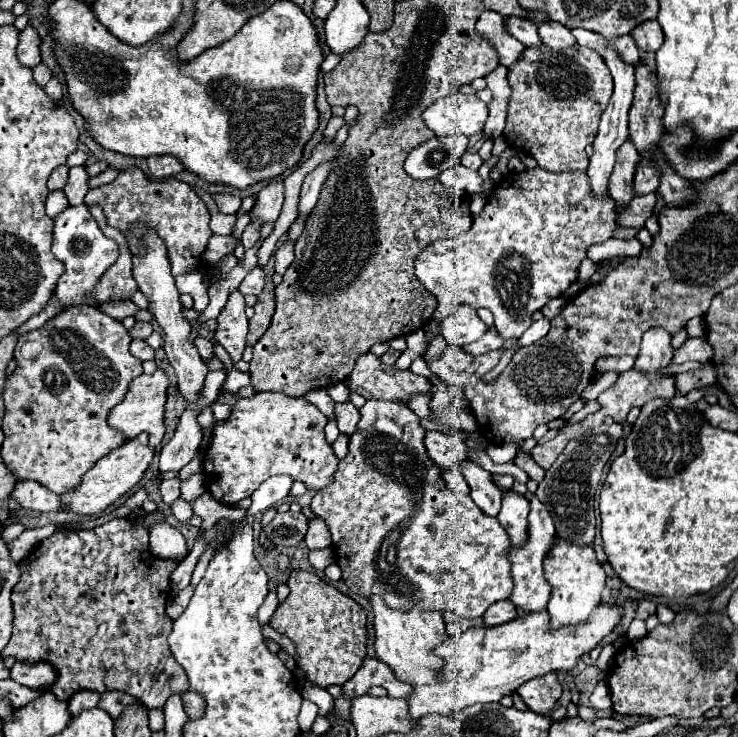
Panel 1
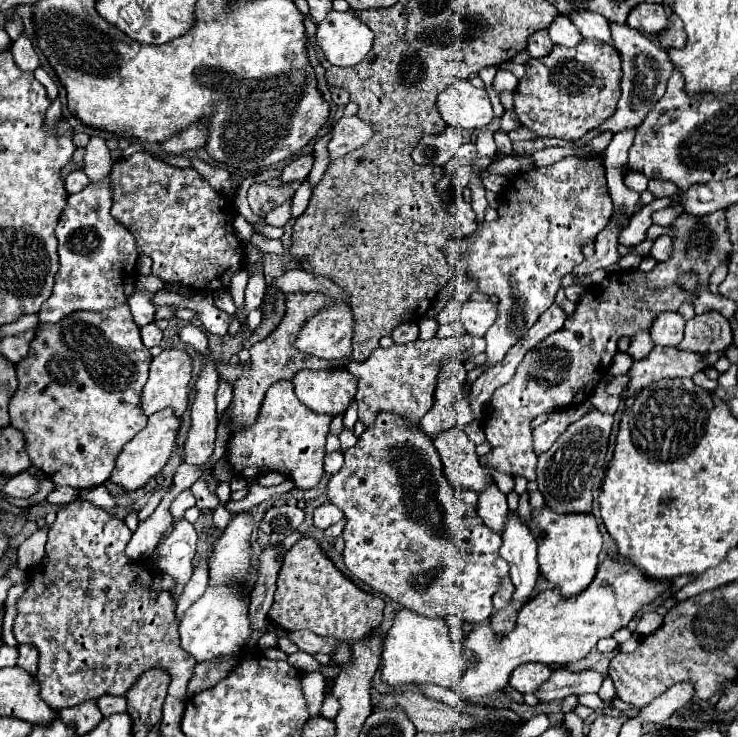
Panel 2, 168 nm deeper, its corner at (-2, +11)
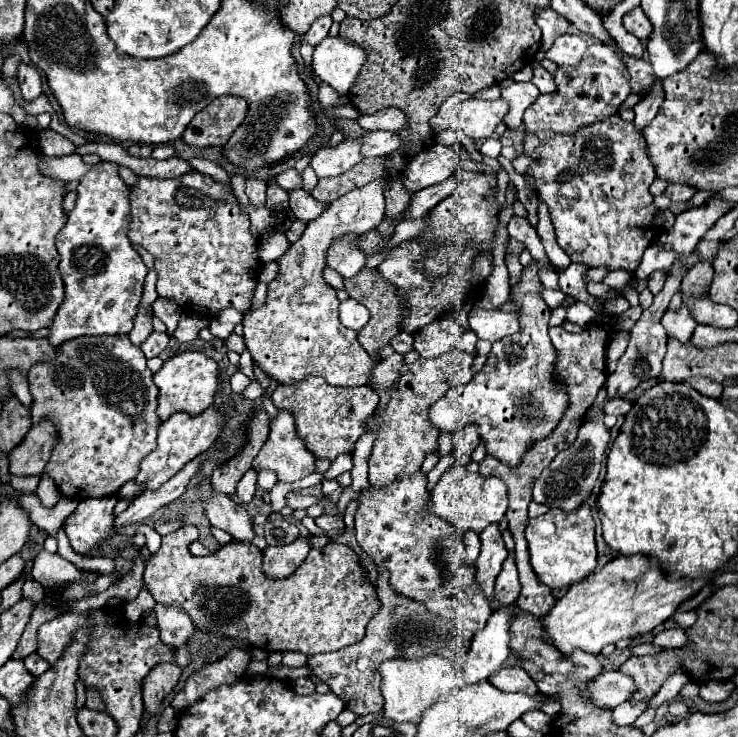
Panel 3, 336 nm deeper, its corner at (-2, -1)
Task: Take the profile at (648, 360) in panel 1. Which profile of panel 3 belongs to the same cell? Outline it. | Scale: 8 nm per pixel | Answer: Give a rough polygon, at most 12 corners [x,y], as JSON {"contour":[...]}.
{"contour":[[685,304],[667,310],[661,324],[669,338],[691,338],[697,322]]}

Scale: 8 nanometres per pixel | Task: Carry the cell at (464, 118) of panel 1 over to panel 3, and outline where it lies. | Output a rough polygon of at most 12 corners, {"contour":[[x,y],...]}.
{"contour":[[451,95],[431,119],[438,134],[451,128],[487,140],[509,106]]}

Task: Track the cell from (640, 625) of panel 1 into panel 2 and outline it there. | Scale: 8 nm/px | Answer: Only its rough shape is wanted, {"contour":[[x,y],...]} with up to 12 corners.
{"contour":[[649,612],[637,622],[637,632],[643,636],[653,634],[663,616]]}

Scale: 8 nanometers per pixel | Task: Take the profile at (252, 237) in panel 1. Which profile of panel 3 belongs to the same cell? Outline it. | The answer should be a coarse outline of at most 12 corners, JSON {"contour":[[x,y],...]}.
{"contour":[[247,178],[247,198],[259,208],[265,206],[267,182]]}

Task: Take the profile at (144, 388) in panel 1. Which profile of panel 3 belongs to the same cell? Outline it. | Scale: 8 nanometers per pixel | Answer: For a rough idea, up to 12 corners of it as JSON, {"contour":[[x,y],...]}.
{"contour":[[201,352],[167,360],[153,380],[157,416],[213,404],[217,362]]}

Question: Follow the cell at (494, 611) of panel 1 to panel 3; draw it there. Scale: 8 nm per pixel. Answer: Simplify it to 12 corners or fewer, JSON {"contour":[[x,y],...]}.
{"contour":[[509,552],[495,580],[495,598],[509,606],[519,598],[515,554]]}

